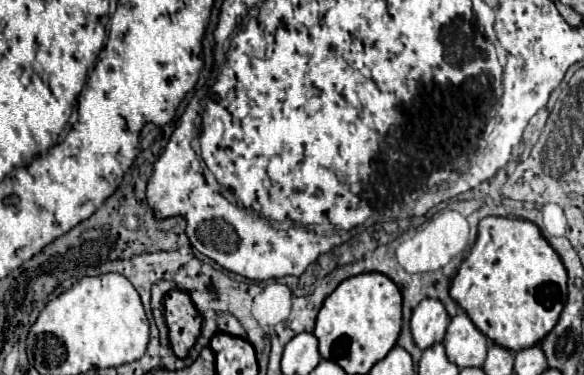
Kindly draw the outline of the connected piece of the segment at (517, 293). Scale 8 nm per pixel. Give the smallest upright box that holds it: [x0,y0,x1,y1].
[450,218,568,352]

